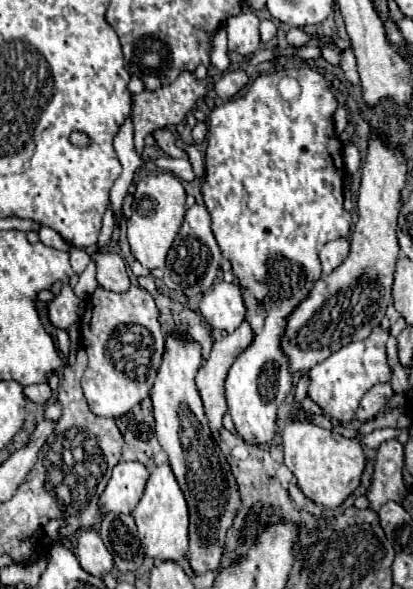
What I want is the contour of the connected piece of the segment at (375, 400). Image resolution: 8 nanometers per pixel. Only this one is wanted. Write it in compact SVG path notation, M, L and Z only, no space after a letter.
M379 383L379 385L371 387L361 399L361 405L357 409L357 421L365 423L365 421L373 419L377 413L381 413L381 409L387 407L391 397L393 397L393 389L389 383Z

